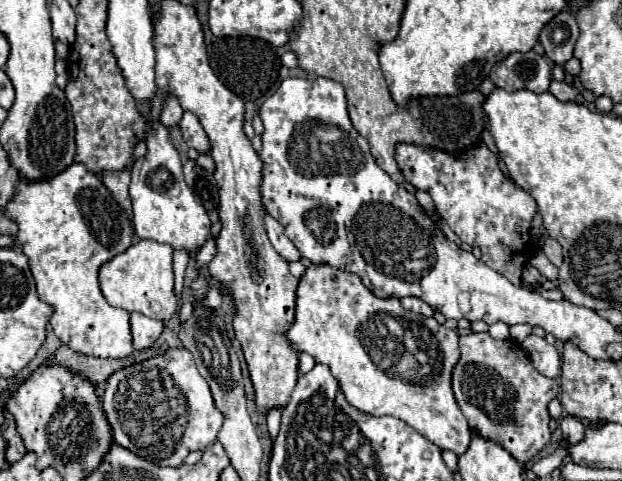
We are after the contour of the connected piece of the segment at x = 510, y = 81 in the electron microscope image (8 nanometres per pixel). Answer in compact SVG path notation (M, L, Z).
M515 52L493 66L491 82L507 92L531 90L543 94L551 84L551 68L547 60L535 52Z

